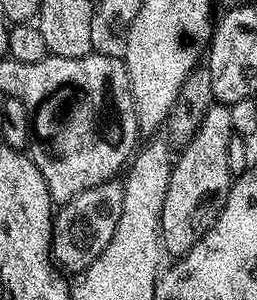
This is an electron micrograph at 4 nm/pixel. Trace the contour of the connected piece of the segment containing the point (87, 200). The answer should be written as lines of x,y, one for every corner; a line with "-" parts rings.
123,181
103,182
94,188
86,188
86,192
78,192
78,196
55,211
52,219
52,257
65,271
87,270
102,248
110,244
110,236
114,236
114,228
118,228
118,216
122,216
123,195

